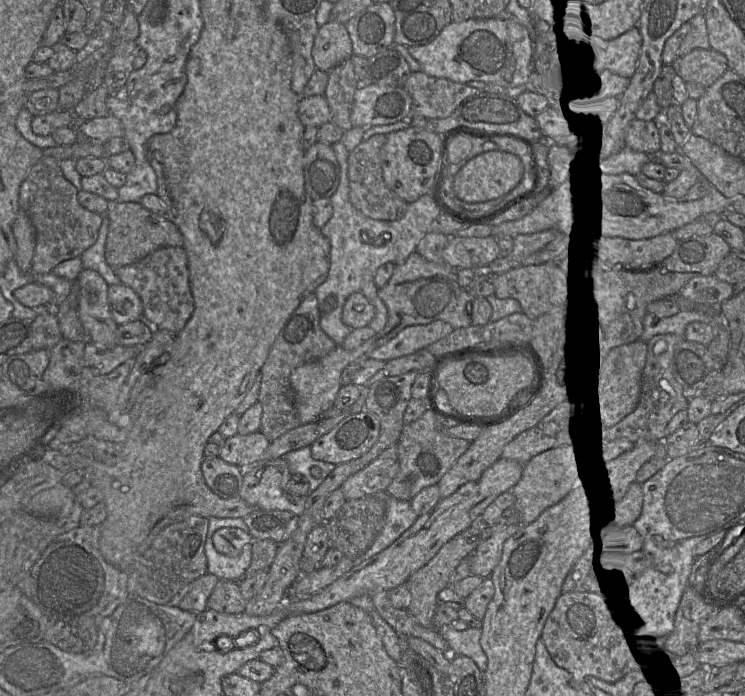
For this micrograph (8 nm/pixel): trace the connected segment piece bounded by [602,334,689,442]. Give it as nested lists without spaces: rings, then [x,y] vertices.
[[[675,334],[657,335],[646,342],[647,355],[642,371],[640,397],[635,409],[615,422],[603,426],[605,439],[623,438],[629,442],[664,441],[666,426],[672,417],[686,410],[689,400],[683,395],[683,387],[672,374],[672,358],[676,345],[684,339]]]

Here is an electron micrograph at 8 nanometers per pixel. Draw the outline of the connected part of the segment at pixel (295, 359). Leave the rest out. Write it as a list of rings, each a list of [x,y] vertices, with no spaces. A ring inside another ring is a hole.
[[[312,293],[301,301],[286,321],[261,368],[262,377],[258,402],[262,405],[263,413],[260,431],[270,442],[302,425],[294,406],[290,385],[292,371],[299,366],[322,358],[337,346],[323,332],[319,321],[319,304],[315,293]]]

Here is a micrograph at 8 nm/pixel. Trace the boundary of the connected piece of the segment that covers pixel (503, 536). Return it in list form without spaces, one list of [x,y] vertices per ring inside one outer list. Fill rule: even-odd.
[[[507,523],[486,525],[479,544],[468,558],[472,574],[490,578],[501,559],[504,543],[521,528],[521,525]]]

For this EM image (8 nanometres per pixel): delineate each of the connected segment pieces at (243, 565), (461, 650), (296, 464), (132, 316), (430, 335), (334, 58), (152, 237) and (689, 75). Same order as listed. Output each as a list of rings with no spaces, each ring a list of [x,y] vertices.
[[[208,536],[205,541],[208,572],[217,576],[219,580],[239,582],[244,578],[251,563],[251,543],[246,544],[239,555],[227,556],[216,550],[212,538],[213,536]]]
[[[446,627],[441,631],[447,641],[451,656],[470,657],[482,672],[486,670],[488,659],[480,644],[481,628],[469,627],[458,631],[453,627]]]
[[[310,447],[292,451],[283,458],[288,464],[291,475],[302,475],[308,480],[310,493],[321,485],[336,466],[332,463],[313,459]]]
[[[109,285],[108,302],[113,319],[118,325],[141,320],[143,317],[141,298],[129,286]]]
[[[441,320],[429,324],[408,326],[384,345],[367,353],[366,358],[386,362],[413,354],[449,335],[453,330],[454,328],[450,324]]]
[[[329,21],[319,27],[312,48],[317,69],[328,72],[352,56],[352,42],[345,24]]]
[[[109,201],[106,215],[109,220],[109,226],[105,244],[105,259],[112,268],[130,265],[161,247],[183,246],[184,244],[182,232],[172,220],[166,215],[153,213],[145,208],[141,202]]]
[[[695,48],[678,56],[672,66],[685,82],[693,81],[707,87],[724,74],[728,69],[728,62],[724,54],[712,48]]]

